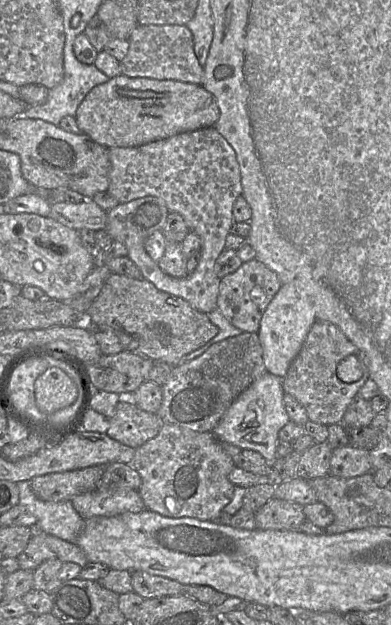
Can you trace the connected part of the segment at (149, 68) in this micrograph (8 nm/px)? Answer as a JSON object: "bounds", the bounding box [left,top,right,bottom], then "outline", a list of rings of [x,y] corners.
{"bounds":[120,25,204,85],"outline":[[[138,25],[127,40],[129,49],[120,62],[120,75],[202,85],[204,67],[196,58],[193,37],[185,25]]]}

